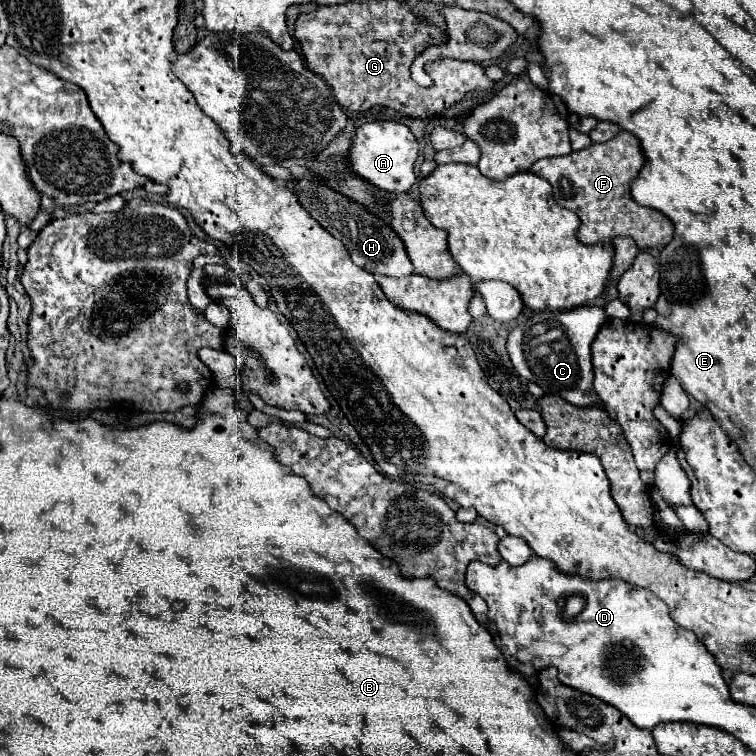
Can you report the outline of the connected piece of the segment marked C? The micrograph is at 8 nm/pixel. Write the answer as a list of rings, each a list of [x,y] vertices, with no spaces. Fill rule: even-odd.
[[[582,306],[568,312],[530,312],[520,318],[518,326],[510,332],[506,350],[512,366],[528,382],[544,388],[546,394],[558,394],[574,406],[600,404],[592,388],[590,344],[606,322],[606,314],[598,306]]]

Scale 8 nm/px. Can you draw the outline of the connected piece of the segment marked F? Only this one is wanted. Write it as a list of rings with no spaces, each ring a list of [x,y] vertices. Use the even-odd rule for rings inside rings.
[[[620,132],[608,142],[590,144],[578,152],[570,152],[558,158],[544,158],[532,164],[532,172],[552,186],[552,196],[558,206],[568,208],[578,214],[580,228],[576,238],[582,244],[610,242],[616,236],[628,236],[636,242],[640,250],[662,250],[674,236],[674,224],[662,216],[658,210],[644,210],[632,202],[630,198],[630,182],[638,176],[644,164],[640,140],[634,134]],[[650,216],[650,218],[638,218]]]

